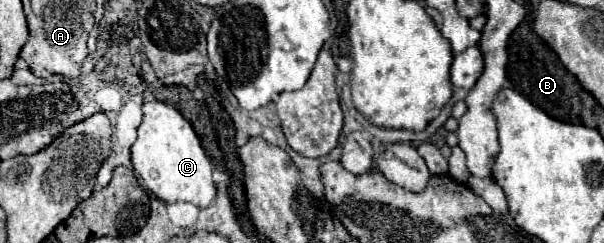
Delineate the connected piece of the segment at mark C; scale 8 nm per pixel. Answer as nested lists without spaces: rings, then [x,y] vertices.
[[[153,101],[143,105],[143,123],[139,125],[139,135],[137,141],[131,147],[131,161],[137,171],[137,175],[143,179],[143,187],[149,189],[153,195],[157,195],[165,203],[175,203],[175,201],[187,201],[197,207],[209,207],[211,201],[215,199],[215,183],[213,183],[213,165],[205,149],[201,147],[201,141],[191,127],[191,123],[171,105],[163,101]]]

